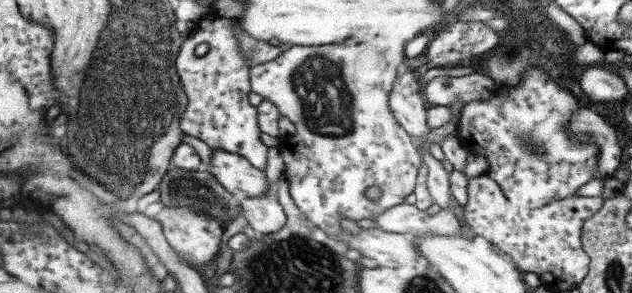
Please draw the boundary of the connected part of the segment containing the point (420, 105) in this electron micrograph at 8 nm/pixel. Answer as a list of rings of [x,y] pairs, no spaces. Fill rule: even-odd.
[[[401,64],[399,66],[396,82],[390,91],[389,107],[391,108],[392,116],[405,128],[409,136],[413,138],[427,138],[425,144],[428,145],[437,134],[434,129],[427,128],[427,107],[425,107],[425,101],[423,101],[419,94],[417,80],[415,80],[415,76],[411,72],[412,69],[407,65]]]

